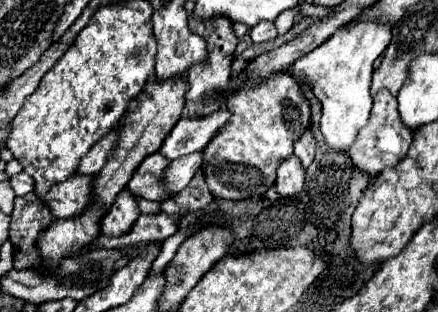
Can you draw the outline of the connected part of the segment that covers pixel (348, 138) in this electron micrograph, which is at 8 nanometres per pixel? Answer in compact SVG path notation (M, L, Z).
M359 22L343 26L323 46L295 60L287 70L295 80L307 84L323 104L321 132L325 136L327 146L331 146L335 152L349 154L351 146L357 140L359 130L369 120L373 104L369 96L373 62L387 48L389 40L391 40L391 28L389 26L385 28L377 22Z

